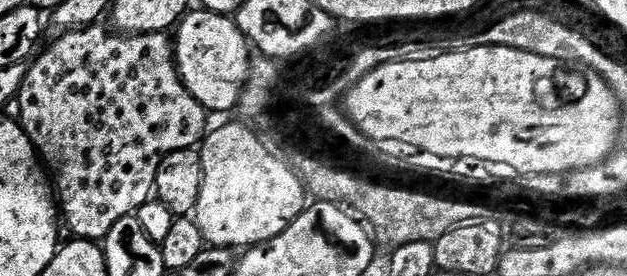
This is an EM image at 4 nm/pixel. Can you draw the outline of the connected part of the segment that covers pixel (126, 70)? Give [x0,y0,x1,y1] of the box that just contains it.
[18,27,210,241]

